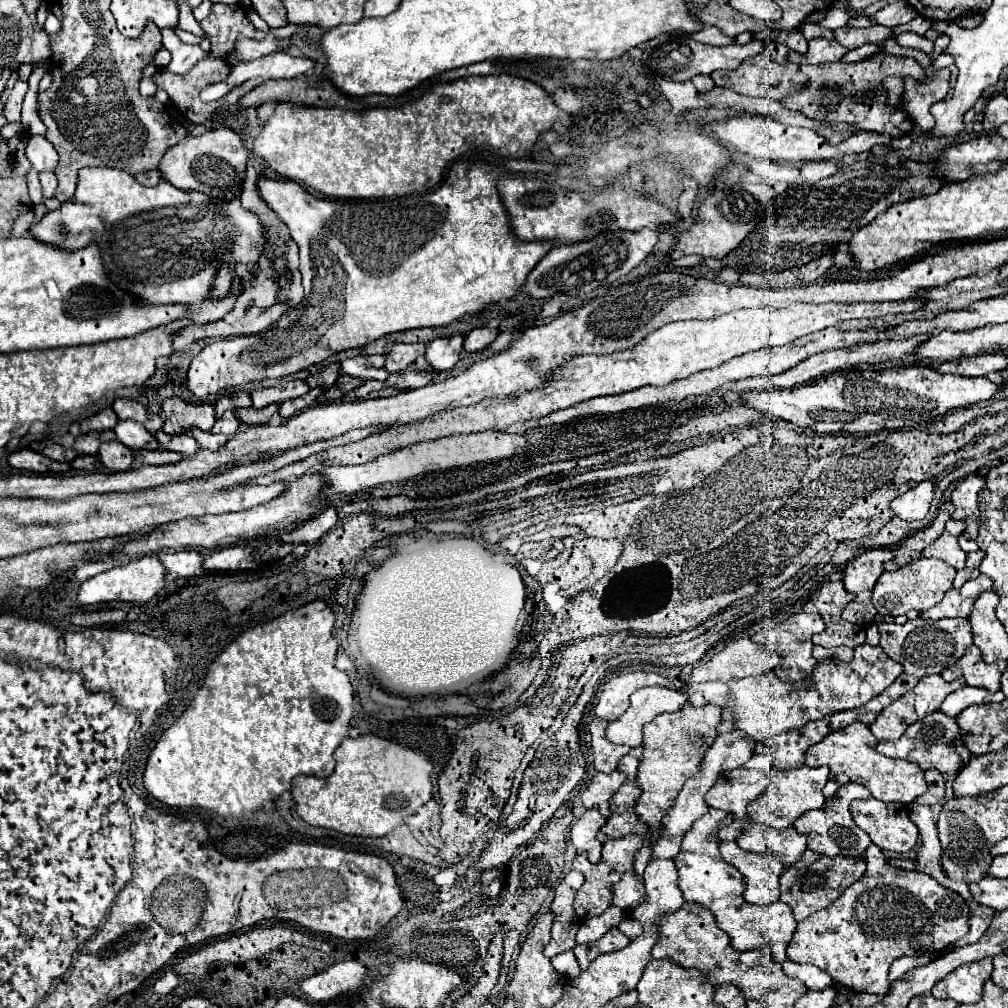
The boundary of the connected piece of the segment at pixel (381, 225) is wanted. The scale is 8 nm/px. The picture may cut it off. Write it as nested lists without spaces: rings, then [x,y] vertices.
[[[458,162],[448,170],[444,182],[430,192],[378,200],[318,198],[296,182],[260,178],[260,196],[288,224],[292,238],[300,246],[302,286],[310,294],[296,308],[296,318],[274,336],[252,334],[208,344],[188,368],[188,390],[198,400],[242,390],[256,380],[296,374],[336,352],[366,346],[386,334],[424,326],[448,326],[462,316],[482,312],[486,304],[512,298],[530,270],[552,248],[552,242],[526,244],[514,238],[508,214],[496,192],[496,178],[502,172],[502,168],[484,162]]]

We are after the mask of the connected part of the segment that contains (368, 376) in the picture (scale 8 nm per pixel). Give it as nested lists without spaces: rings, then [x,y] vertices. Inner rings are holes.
[[[356,356],[342,360],[342,372],[362,380],[386,380],[384,356]]]

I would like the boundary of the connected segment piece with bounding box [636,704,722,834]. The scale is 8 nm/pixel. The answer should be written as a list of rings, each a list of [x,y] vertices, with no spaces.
[[[706,704],[702,708],[684,706],[684,710],[672,714],[660,714],[650,724],[644,726],[644,744],[642,744],[644,754],[636,778],[636,784],[642,788],[642,796],[638,798],[636,814],[642,822],[650,826],[654,834],[658,832],[658,822],[662,814],[666,814],[670,802],[678,796],[678,790],[682,790],[682,782],[686,782],[686,778],[694,774],[694,770],[698,770],[702,754],[718,736],[716,728],[720,724],[720,716],[722,710],[712,704]]]

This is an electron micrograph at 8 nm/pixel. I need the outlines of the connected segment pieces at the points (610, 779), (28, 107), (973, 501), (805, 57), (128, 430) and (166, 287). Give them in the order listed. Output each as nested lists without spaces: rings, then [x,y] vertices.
[[[614,770],[610,774],[604,772],[596,772],[590,786],[582,792],[582,804],[590,810],[590,808],[598,808],[602,816],[610,816],[610,798],[618,792],[618,788],[624,784],[626,774]]]
[[[38,64],[38,68],[32,72],[28,84],[28,92],[26,92],[26,100],[24,100],[24,108],[22,108],[22,126],[28,134],[38,134],[44,136],[46,134],[46,126],[42,124],[40,116],[38,116],[38,108],[36,108],[36,98],[38,98],[38,82],[44,76],[44,64]]]
[[[972,474],[956,484],[952,490],[950,502],[954,504],[954,520],[974,520],[980,524],[980,506],[978,506],[978,492],[984,488],[984,478]]]
[[[814,38],[810,40],[808,52],[806,54],[796,54],[790,52],[788,60],[796,64],[824,64],[824,62],[836,62],[842,60],[842,56],[848,50],[842,48],[836,40],[826,40],[826,38]]]
[[[118,422],[114,426],[114,432],[118,436],[118,440],[128,446],[130,450],[158,450],[158,440],[144,428],[144,426],[138,426],[136,422]]]
[[[80,168],[78,186],[72,202],[48,212],[40,222],[30,228],[30,234],[38,240],[46,240],[46,244],[56,244],[68,250],[78,250],[90,240],[96,240],[112,282],[116,282],[124,290],[138,294],[138,298],[144,298],[150,304],[186,300],[184,304],[192,306],[190,318],[206,318],[206,324],[224,318],[236,302],[234,294],[220,302],[208,302],[208,292],[218,266],[222,262],[256,262],[260,252],[254,248],[254,242],[264,244],[262,226],[258,218],[252,212],[244,210],[240,206],[240,200],[214,202],[212,198],[206,198],[206,194],[182,192],[170,186],[168,182],[160,182],[154,188],[146,188],[138,184],[132,174],[118,168]]]

